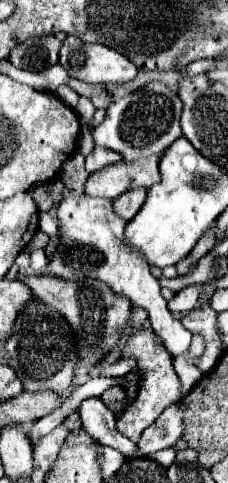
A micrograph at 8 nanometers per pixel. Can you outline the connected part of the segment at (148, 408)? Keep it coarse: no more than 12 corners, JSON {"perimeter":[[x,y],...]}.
{"perimeter":[[135,331],[123,349],[143,385],[117,429],[139,441],[179,399],[171,353],[155,333]]}

